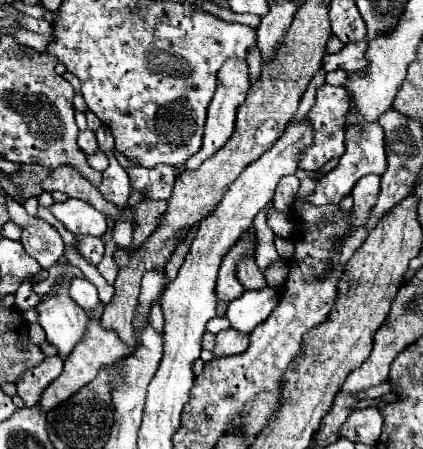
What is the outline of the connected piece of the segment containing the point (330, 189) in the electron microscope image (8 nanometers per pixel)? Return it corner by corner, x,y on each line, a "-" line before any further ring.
375,122
375,124
365,124
363,130
357,128
347,128
345,130
345,154
339,158
337,168
333,168
327,176
323,176
317,182
315,192
311,194
311,198
307,198
309,204
313,206
325,206
325,204
339,204
345,196
351,194
355,182
367,174
377,174
381,176
387,168
387,160
385,160
385,146
383,146
383,128

